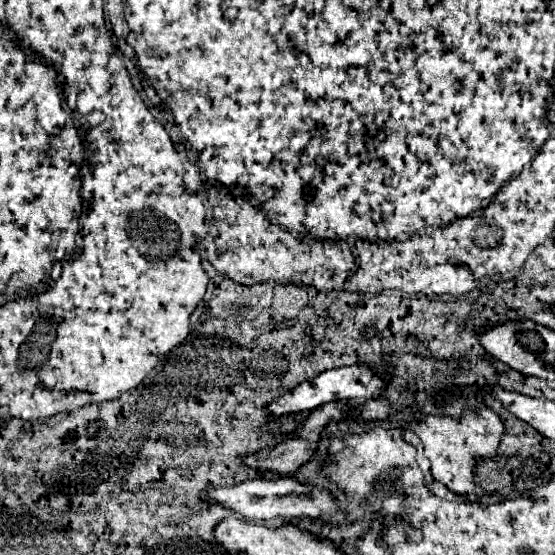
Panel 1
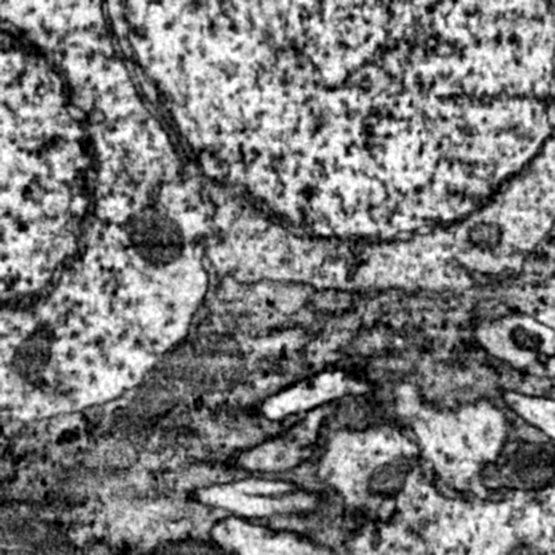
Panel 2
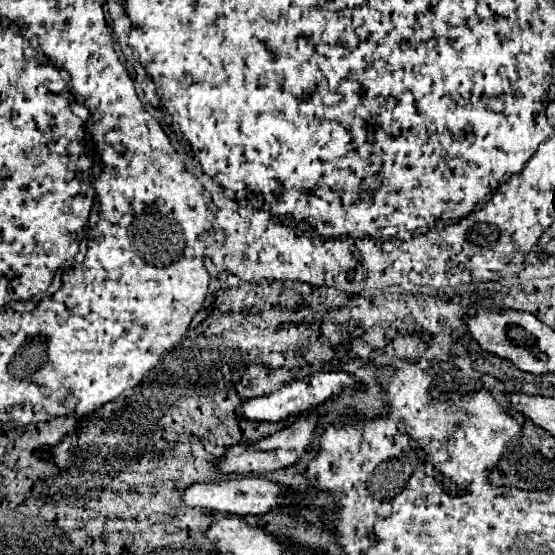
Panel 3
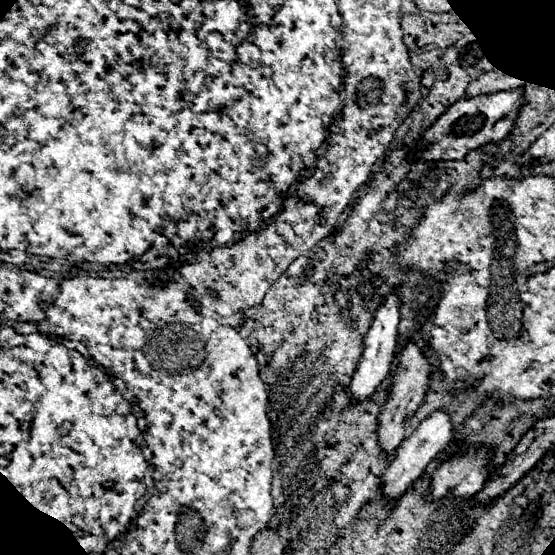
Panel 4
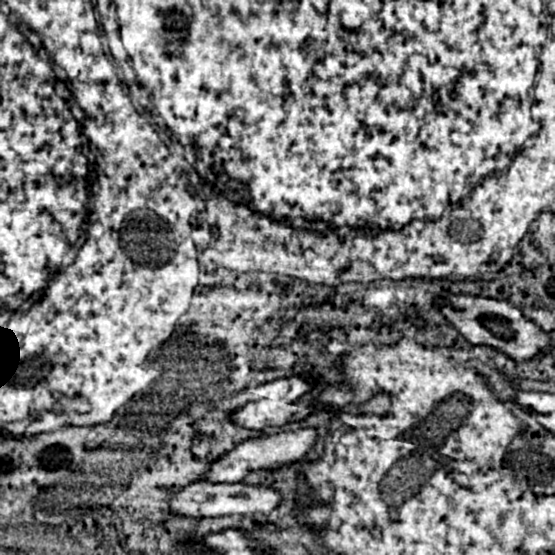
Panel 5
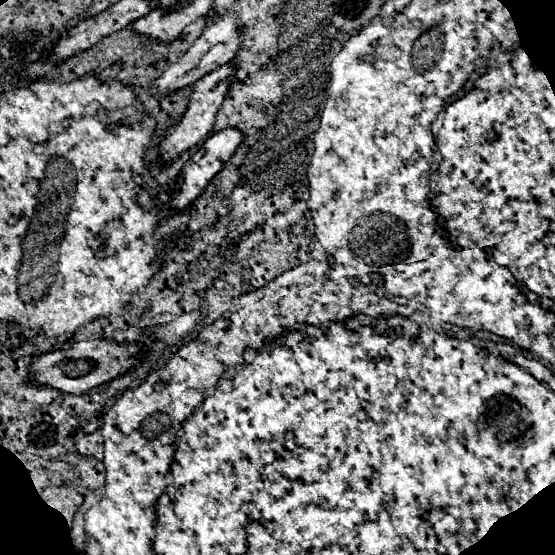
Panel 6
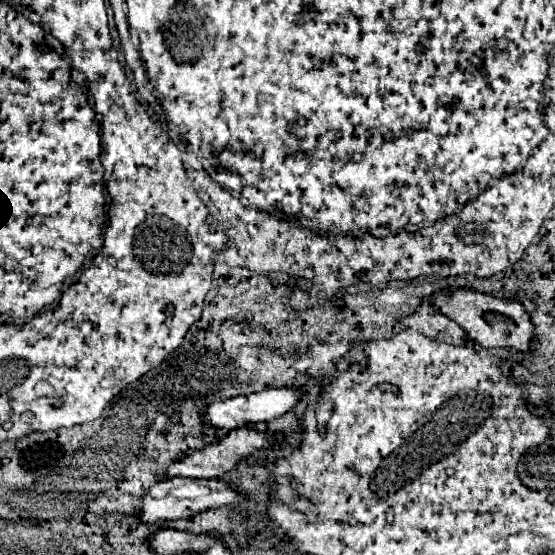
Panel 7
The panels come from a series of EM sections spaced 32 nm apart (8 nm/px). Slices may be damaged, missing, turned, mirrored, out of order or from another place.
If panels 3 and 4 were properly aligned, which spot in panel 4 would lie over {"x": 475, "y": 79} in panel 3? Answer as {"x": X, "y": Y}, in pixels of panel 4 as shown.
{"x": 243, "y": 0}

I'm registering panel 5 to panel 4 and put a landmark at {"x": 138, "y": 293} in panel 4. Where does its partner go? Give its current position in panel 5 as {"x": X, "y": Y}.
{"x": 167, "y": 173}

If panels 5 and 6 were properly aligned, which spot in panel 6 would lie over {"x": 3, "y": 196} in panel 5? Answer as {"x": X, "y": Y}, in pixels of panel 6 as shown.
{"x": 524, "y": 191}

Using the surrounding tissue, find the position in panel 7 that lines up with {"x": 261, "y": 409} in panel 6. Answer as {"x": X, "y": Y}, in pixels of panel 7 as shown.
{"x": 378, "y": 185}

